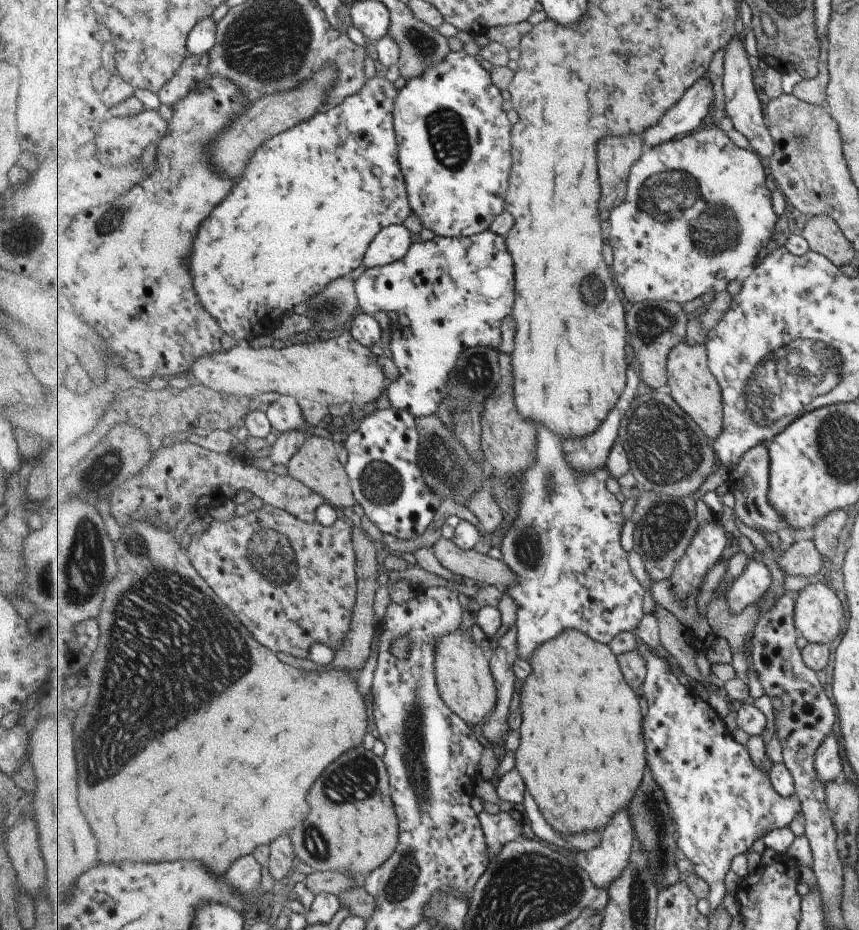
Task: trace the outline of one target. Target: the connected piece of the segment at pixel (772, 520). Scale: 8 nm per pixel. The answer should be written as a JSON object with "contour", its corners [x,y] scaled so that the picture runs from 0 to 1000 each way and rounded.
{"contour":[[[886,476],[871,484],[864,495],[850,506],[849,527],[856,533],[860,555],[867,565],[888,573],[905,572],[915,559],[908,555],[906,548],[896,541],[896,484],[894,476]]]}

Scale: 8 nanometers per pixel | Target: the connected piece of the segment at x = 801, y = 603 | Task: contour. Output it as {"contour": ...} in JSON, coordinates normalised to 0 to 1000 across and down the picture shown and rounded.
{"contour":[[[942,628],[927,639],[925,671],[942,691],[962,694],[977,684],[981,654],[958,628]]]}

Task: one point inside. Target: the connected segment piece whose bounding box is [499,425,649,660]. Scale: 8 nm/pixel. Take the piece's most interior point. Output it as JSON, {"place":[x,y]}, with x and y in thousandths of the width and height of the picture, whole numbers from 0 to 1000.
{"place":[657,586]}

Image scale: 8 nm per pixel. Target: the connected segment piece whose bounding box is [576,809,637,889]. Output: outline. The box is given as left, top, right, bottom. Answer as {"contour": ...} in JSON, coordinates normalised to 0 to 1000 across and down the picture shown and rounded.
{"contour":[[[725,870],[700,894],[697,909],[687,915],[674,916],[671,925],[696,954],[707,956],[724,942],[739,910],[739,890],[732,873]]]}

